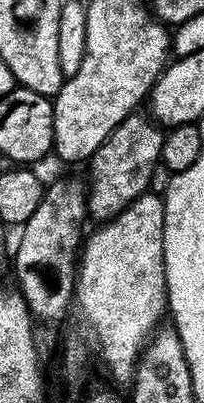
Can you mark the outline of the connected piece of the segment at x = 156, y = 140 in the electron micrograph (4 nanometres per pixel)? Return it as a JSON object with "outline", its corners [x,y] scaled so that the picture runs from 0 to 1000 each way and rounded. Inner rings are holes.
{"outline":[[[642,280],[525,345],[490,370],[431,397],[441,444],[431,442],[431,481],[422,511],[436,541],[475,548],[564,543],[647,499],[721,481],[740,471],[735,442],[755,434],[755,412],[779,412],[794,390],[794,350],[804,325],[730,283]]]}

